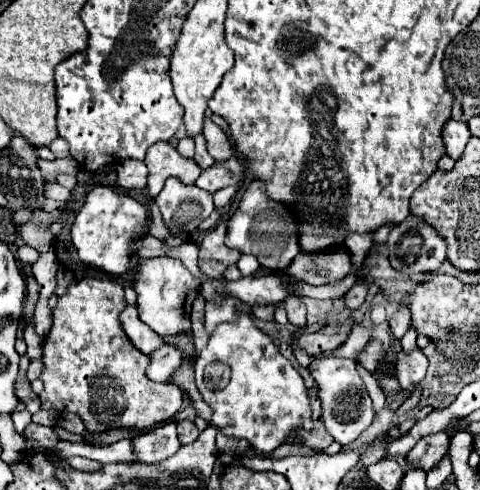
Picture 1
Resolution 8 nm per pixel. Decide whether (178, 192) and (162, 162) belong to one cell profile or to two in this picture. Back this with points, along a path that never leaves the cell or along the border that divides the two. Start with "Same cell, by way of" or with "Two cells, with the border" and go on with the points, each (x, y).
Two cells, with the border (154, 199), (163, 190), (163, 187), (165, 186), (165, 181), (169, 177), (178, 177), (180, 180), (183, 180), (183, 183), (186, 184), (195, 183)

